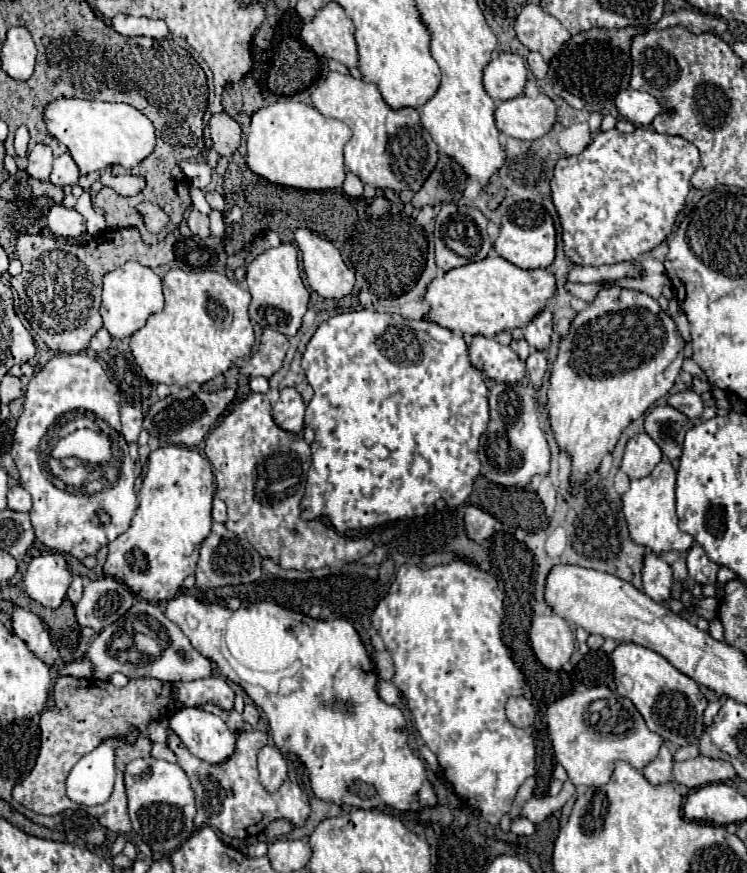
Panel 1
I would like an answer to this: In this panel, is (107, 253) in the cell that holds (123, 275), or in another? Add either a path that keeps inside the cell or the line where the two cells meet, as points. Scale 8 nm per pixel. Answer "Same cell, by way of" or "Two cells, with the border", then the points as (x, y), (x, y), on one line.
Two cells, with the border (103, 327), (99, 311), (103, 277), (108, 272), (116, 270), (118, 266), (123, 266), (129, 261), (139, 262), (142, 266), (147, 266), (154, 270)

